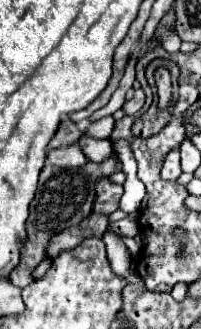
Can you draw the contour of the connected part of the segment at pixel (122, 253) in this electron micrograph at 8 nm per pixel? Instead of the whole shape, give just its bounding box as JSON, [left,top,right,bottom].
[102,227,140,283]

